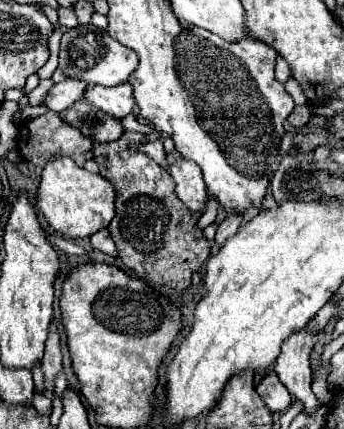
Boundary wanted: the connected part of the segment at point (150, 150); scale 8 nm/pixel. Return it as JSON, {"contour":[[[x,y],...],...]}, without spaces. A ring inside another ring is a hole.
{"contour":[[[163,139],[147,141],[141,149],[143,149],[153,161],[157,161],[163,169],[167,169],[167,153],[165,153],[165,149],[163,149]]]}

